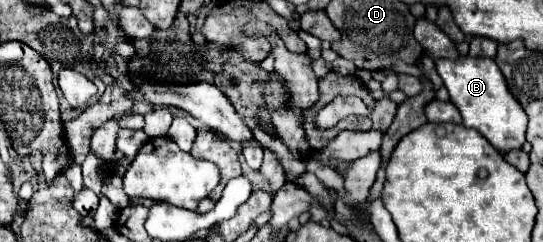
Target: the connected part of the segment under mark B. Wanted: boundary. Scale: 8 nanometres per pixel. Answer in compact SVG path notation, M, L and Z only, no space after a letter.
M459 57L459 59L437 59L435 69L443 79L451 103L459 109L465 127L477 129L493 147L499 151L521 149L525 143L527 115L519 101L511 95L507 81L497 67L495 59L489 57Z

